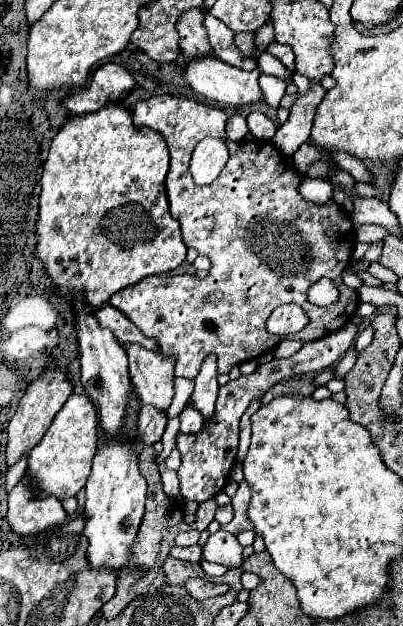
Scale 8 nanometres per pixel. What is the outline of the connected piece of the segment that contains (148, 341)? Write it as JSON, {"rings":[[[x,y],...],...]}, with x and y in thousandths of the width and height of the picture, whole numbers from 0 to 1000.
{"rings":[[[261,486],[241,495],[231,495],[236,508],[246,511],[251,524],[270,524],[280,530],[280,537],[290,540],[290,546],[300,553],[315,550],[350,550],[365,559],[395,559],[390,556],[390,540],[365,540],[345,524],[335,524],[335,518],[285,489]]]}

